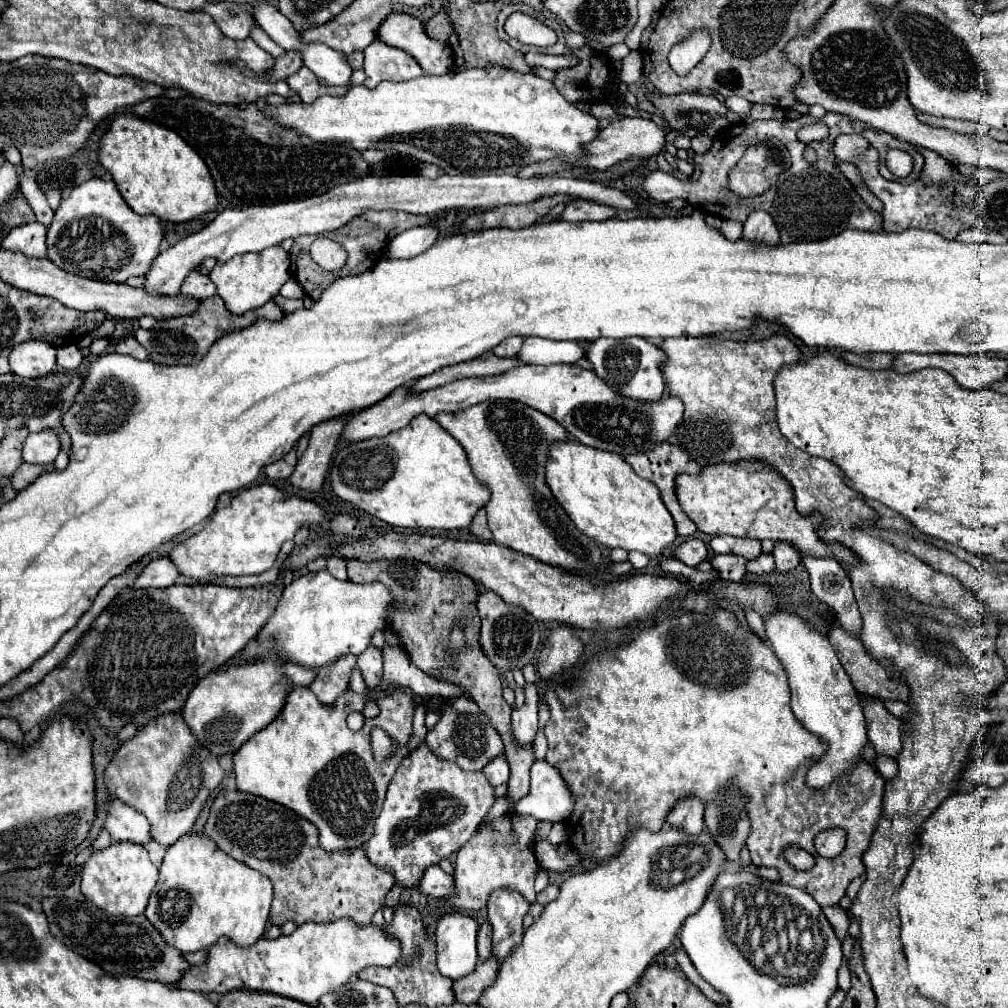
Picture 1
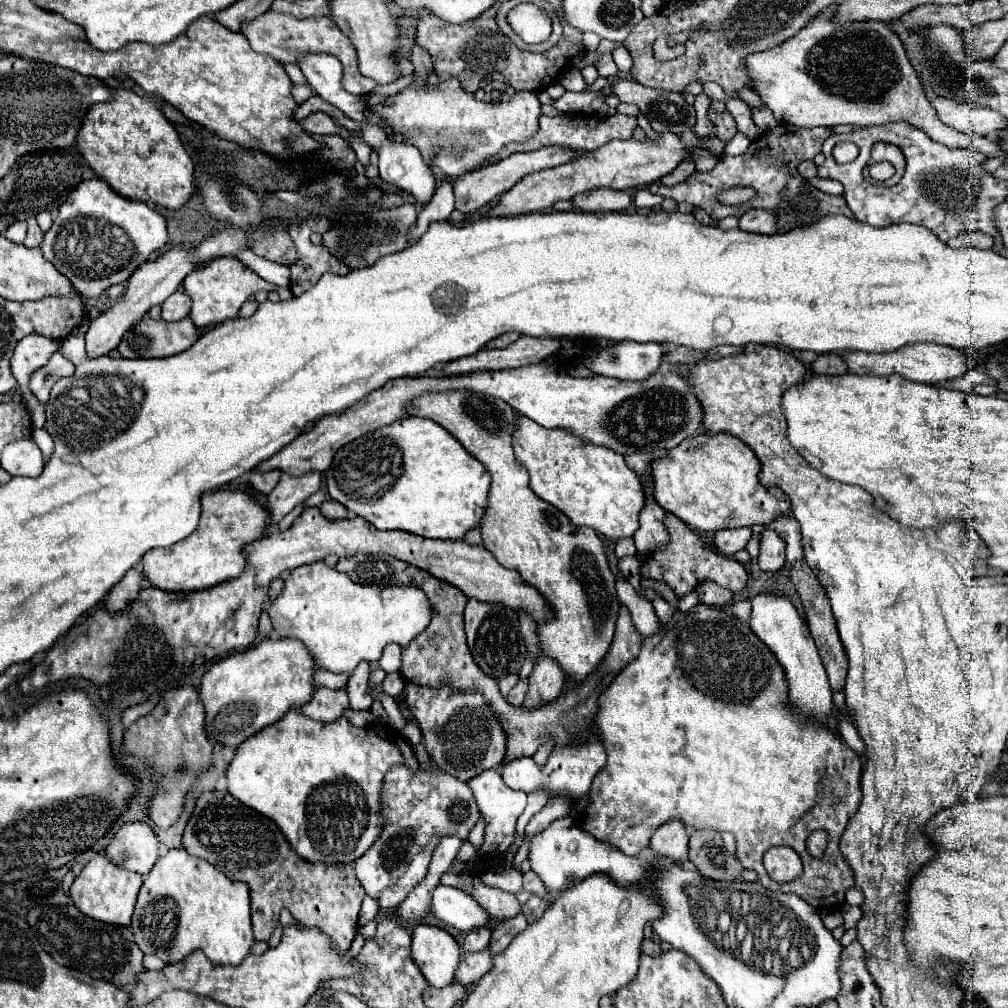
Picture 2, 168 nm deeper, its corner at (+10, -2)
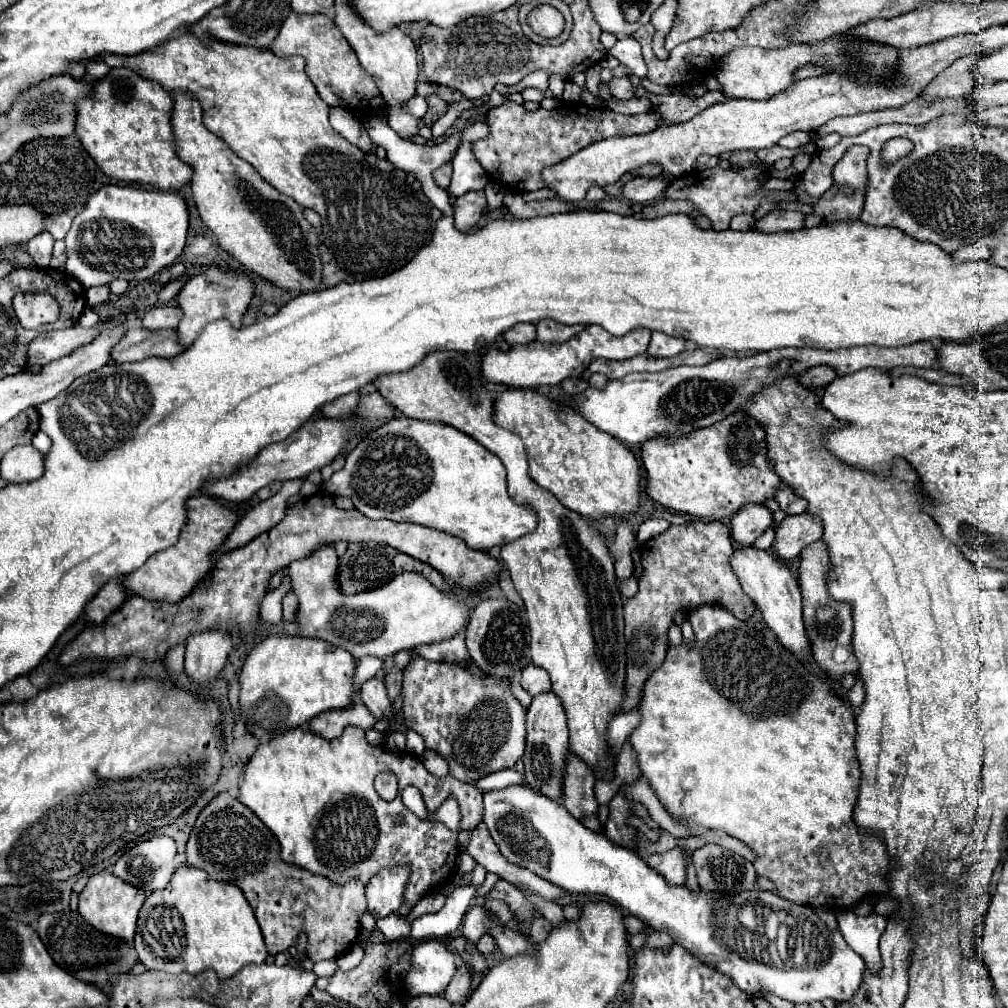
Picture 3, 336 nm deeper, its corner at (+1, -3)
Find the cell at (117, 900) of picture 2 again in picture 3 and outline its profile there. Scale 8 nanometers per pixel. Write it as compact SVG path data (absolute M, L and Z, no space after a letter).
M96 873L96 875L92 875L88 879L84 891L78 895L78 913L94 929L98 929L98 931L102 931L106 935L114 935L116 939L122 939L126 943L132 943L134 941L134 929L136 929L138 911L140 911L144 899L146 899L144 891L124 883L116 875Z

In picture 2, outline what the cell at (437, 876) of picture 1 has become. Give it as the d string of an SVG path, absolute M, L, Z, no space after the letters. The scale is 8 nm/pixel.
M443 884L433 890L431 912L445 924L465 932L481 926L491 926L489 914L469 894Z

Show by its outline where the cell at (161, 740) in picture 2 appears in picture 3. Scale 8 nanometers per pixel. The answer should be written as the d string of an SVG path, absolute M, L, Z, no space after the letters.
M202 631L186 639L186 673L200 685L212 681L224 667L234 643L226 631Z

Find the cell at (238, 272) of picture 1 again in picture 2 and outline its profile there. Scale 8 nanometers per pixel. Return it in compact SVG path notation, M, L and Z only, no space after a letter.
M233 256L217 258L217 260L209 262L205 268L199 268L199 270L187 274L187 278L183 280L183 288L193 300L189 318L197 324L197 328L203 328L207 324L219 324L227 318L235 318L241 304L259 290L275 291L282 301L293 296L289 287L279 287L265 282L261 276L257 276L251 268L247 268L241 260L237 260Z

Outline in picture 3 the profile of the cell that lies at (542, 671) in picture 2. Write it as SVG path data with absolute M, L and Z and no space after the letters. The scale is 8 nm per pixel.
M550 691L542 693L532 699L532 705L528 707L526 713L526 751L524 751L524 779L526 783L558 801L562 797L562 783L564 783L564 765L568 757L568 727L566 727L566 713L560 705L560 699Z

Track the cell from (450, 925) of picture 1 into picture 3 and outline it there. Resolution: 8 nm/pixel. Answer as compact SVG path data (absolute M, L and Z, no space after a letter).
M422 941L412 951L410 971L404 975L404 985L410 997L440 995L456 971L454 955L440 941Z

